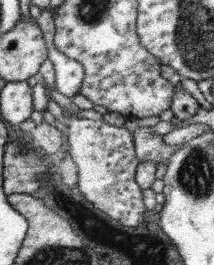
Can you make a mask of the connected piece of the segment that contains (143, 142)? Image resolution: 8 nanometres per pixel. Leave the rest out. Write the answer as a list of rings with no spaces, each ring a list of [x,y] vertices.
[[[151,127],[133,131],[132,141],[138,162],[155,161],[167,163],[169,157],[184,144],[164,144],[161,135],[149,135]]]

